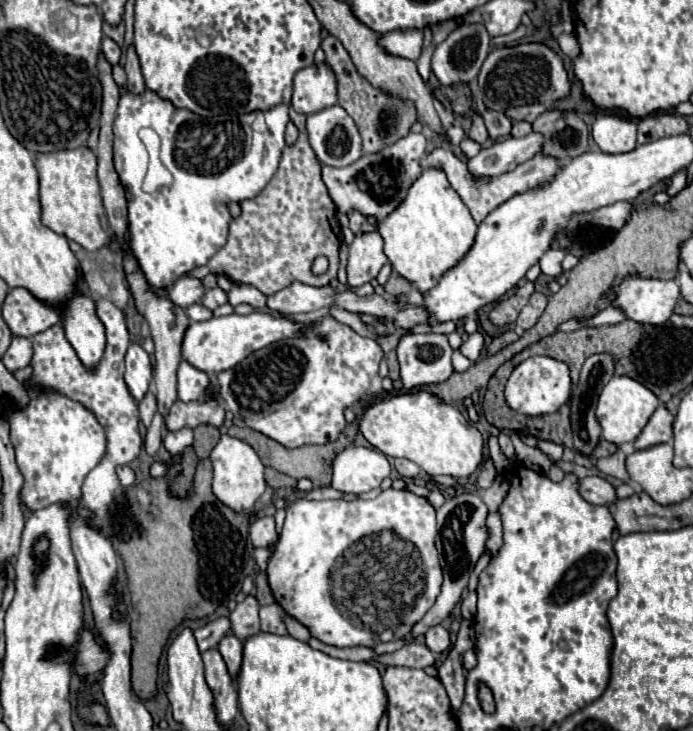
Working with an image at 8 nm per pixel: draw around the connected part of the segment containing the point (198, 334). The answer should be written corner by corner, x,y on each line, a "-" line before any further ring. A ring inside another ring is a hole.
254,310
248,316
238,316
238,314
228,314
222,318
212,316
206,322
190,322
184,342
182,342
182,354
198,370
214,374
214,372
222,372
222,370
236,366
246,356
250,356
252,352
256,352
272,342
286,340
286,338
302,338
302,332
316,324
318,322
296,322
286,316
268,314
268,312
260,312
260,310

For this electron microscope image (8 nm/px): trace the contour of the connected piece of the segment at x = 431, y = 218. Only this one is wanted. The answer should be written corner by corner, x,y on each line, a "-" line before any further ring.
424,168
422,176
418,176
410,186
410,192
406,192
406,200
380,222
378,232
384,238
384,254
392,268
424,292
436,286
440,276
456,266
470,250
476,236
476,224
458,192
450,188
446,174
438,172
438,168

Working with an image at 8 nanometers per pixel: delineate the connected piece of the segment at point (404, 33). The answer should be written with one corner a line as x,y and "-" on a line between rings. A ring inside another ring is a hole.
396,30
396,32
384,34
380,38
380,44
390,54
410,58
410,60
418,60
420,50
422,50
422,40
424,40
422,30

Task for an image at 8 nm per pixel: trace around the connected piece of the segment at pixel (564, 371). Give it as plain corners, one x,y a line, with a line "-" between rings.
532,356
514,368
514,372
506,382
504,396
506,404
518,414
540,416
540,414
554,414
558,408
562,408
570,400
570,392
572,392
572,378
566,362
548,356

